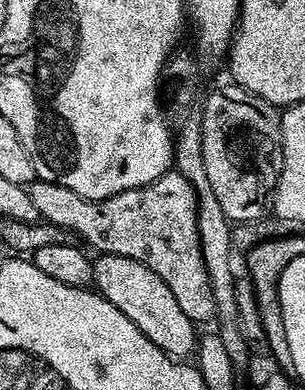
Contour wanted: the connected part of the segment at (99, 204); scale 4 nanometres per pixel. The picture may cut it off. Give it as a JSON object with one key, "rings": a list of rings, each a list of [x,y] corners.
{"rings":[[[176,169],[166,171],[154,183],[127,189],[106,199],[79,197],[79,193],[63,189],[63,185],[42,179],[30,183],[27,190],[44,222],[73,232],[86,248],[94,247],[94,252],[143,261],[147,269],[163,277],[167,289],[171,289],[175,301],[179,301],[179,309],[187,313],[194,325],[201,325],[216,316],[197,233],[197,194]]]}

